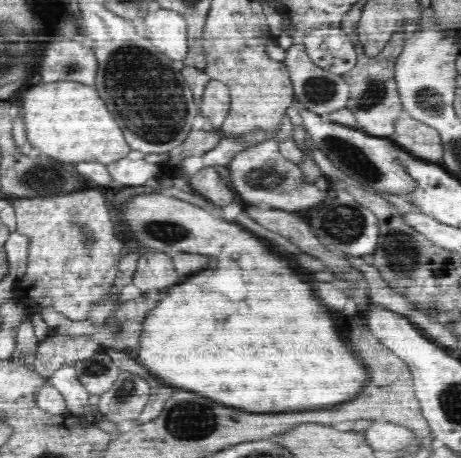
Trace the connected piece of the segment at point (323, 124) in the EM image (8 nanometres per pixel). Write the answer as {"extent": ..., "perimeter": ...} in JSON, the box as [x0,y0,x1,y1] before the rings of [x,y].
{"extent":[293,100,418,194],"perimeter":[[[298,100],[293,101],[293,105],[300,112],[302,120],[304,120],[304,128],[306,128],[306,135],[309,136],[311,141],[315,146],[332,161],[335,167],[344,175],[347,175],[353,181],[357,181],[361,185],[365,185],[370,190],[374,190],[379,193],[392,193],[392,194],[406,194],[414,189],[418,189],[418,182],[406,172],[406,166],[398,164],[398,151],[402,150],[402,147],[399,147],[393,138],[388,137],[378,137],[371,135],[364,135],[362,130],[359,128],[350,128],[338,123],[331,123],[330,121],[324,121],[321,115],[312,113],[304,109],[302,104],[298,104]]]}

